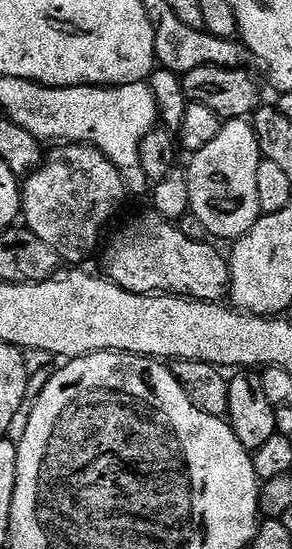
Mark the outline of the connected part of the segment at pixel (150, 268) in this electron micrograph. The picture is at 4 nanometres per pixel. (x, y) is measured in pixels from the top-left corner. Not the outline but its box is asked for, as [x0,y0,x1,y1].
[104,214,230,303]

